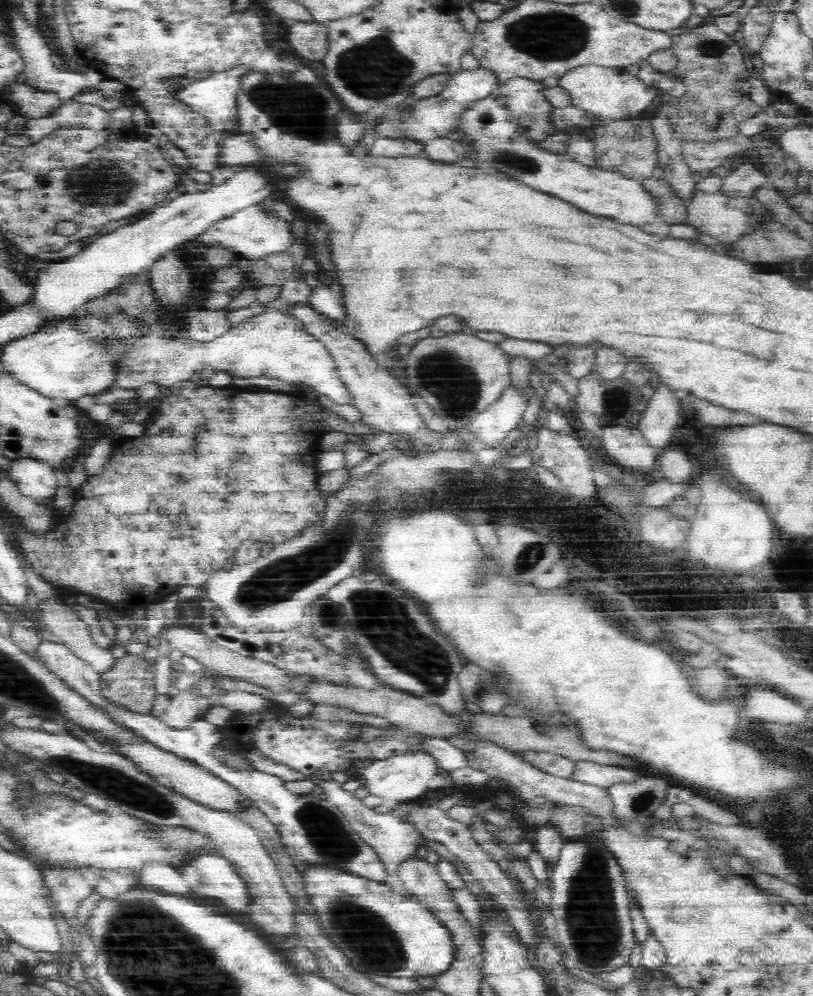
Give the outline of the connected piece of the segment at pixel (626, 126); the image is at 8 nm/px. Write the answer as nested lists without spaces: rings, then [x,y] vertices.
[[[630,117],[628,119],[612,119],[603,123],[604,132],[602,136],[593,140],[594,152],[596,160],[601,163],[600,168],[612,169],[620,171],[631,177],[648,177],[652,175],[652,171],[658,165],[657,162],[657,142],[652,131],[649,119]]]

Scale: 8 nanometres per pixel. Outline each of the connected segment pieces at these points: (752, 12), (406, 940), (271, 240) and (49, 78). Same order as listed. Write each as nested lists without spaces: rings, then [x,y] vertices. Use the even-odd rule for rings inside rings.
[[[759,5],[758,8],[752,6],[746,14],[744,26],[739,33],[741,43],[748,54],[758,52],[760,45],[764,42],[771,24],[773,23],[772,9],[768,6]]]
[[[310,869],[311,872],[304,875],[306,881],[305,894],[310,896],[310,903],[315,908],[316,914],[319,918],[319,926],[323,932],[330,938],[337,949],[340,949],[346,954],[348,962],[352,968],[364,974],[376,973],[386,976],[403,976],[410,977],[418,973],[430,973],[430,975],[437,975],[439,972],[446,970],[452,956],[454,956],[454,949],[452,949],[452,938],[450,938],[449,930],[428,910],[406,887],[403,882],[396,879],[394,881],[387,880],[379,882],[378,880],[369,880],[362,876],[352,875],[350,873],[340,873],[330,871],[328,869]]]
[[[254,204],[250,208],[241,208],[230,216],[216,221],[198,238],[206,246],[222,244],[239,258],[260,259],[275,252],[289,252],[292,244],[298,240],[298,234],[292,230],[290,220],[282,218],[276,210],[272,210],[270,206]]]
[[[13,7],[9,12],[9,16],[11,17],[11,27],[16,42],[15,46],[23,62],[21,73],[24,75],[23,83],[26,86],[41,91],[55,92],[62,102],[66,102],[71,96],[77,95],[84,90],[89,90],[104,77],[91,69],[86,74],[82,74],[81,72],[68,71],[64,67],[57,68],[50,57],[50,48],[46,46],[46,35],[36,32],[30,25],[26,24],[26,21],[21,17],[21,13],[13,10]]]

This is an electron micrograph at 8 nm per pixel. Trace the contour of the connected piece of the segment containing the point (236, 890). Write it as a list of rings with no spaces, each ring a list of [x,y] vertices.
[[[208,854],[204,860],[196,860],[192,868],[186,868],[184,876],[196,894],[216,898],[222,906],[228,906],[236,912],[246,912],[254,902],[247,881],[224,857]]]

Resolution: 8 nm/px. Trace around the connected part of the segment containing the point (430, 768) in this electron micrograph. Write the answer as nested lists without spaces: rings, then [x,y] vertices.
[[[420,749],[415,753],[371,762],[368,766],[357,769],[354,773],[361,779],[367,794],[380,796],[386,802],[400,802],[422,797],[424,792],[429,790],[428,785],[436,774],[434,758]]]

